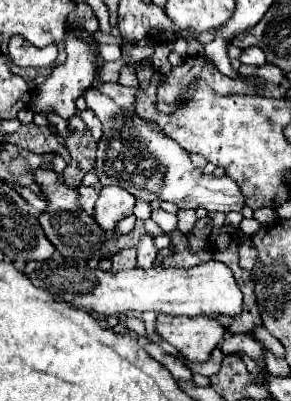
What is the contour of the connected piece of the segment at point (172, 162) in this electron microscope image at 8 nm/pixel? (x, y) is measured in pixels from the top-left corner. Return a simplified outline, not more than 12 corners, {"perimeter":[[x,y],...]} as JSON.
{"perimeter":[[98,88],[102,186],[180,210],[240,212],[242,190]]}

